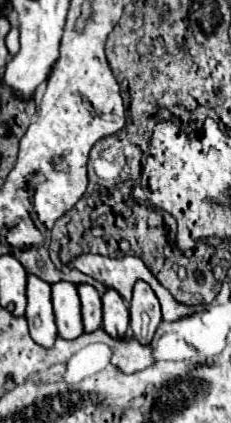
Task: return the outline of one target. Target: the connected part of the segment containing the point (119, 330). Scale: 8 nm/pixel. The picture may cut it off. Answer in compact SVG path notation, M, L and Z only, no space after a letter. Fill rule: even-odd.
M107 289L103 295L103 329L111 337L125 337L129 327L129 311L123 303L123 297L115 289Z

